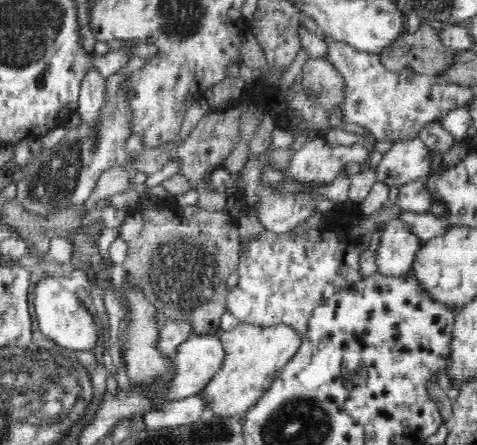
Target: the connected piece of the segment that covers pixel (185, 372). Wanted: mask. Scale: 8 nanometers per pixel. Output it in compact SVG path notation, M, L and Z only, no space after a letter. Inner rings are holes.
M193 333L189 336L187 342L179 344L173 354L173 359L175 359L175 380L173 380L173 384L169 384L165 388L161 386L157 390L159 397L165 397L167 400L179 400L189 396L199 395L201 390L205 390L207 384L215 378L215 374L218 374L219 370L223 368L225 356L227 356L225 345L223 345L219 333L204 335ZM161 391L163 391L163 394L160 394Z

